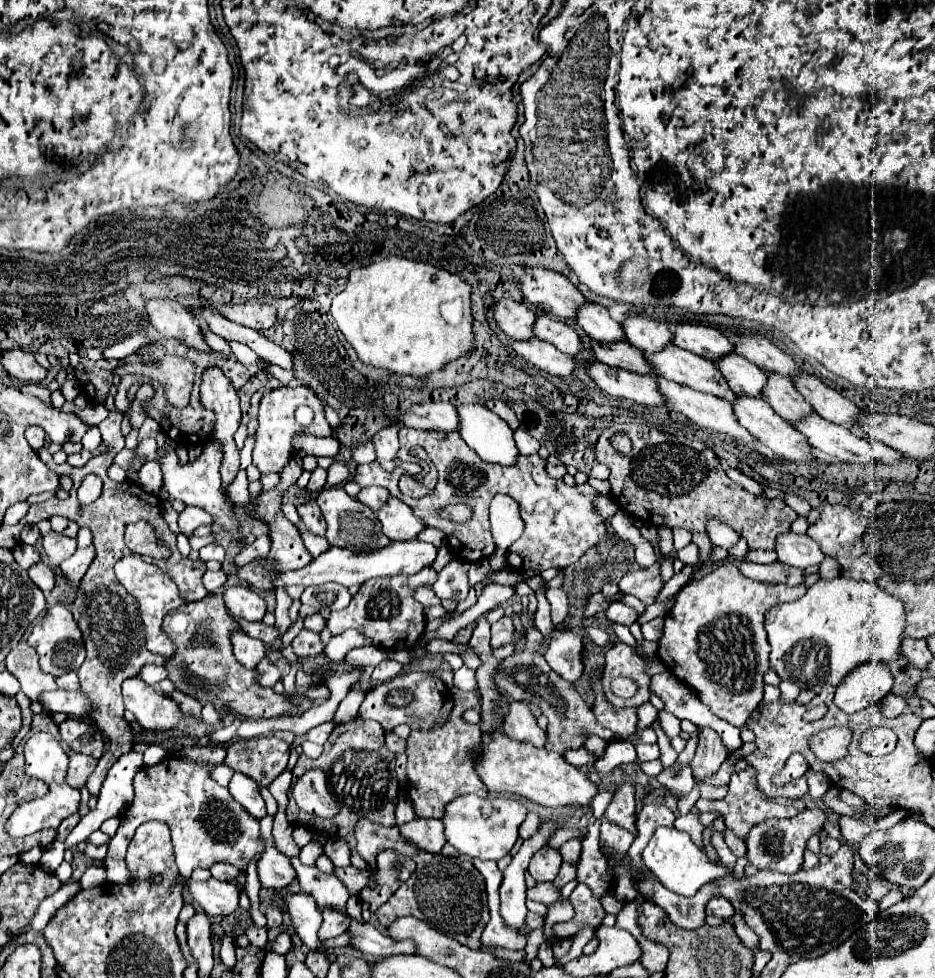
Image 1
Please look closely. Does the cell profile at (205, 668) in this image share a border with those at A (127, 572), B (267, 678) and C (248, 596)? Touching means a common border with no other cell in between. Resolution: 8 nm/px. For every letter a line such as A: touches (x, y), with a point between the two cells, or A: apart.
A: touches (166, 632)
B: touches (259, 683)
C: touches (223, 601)

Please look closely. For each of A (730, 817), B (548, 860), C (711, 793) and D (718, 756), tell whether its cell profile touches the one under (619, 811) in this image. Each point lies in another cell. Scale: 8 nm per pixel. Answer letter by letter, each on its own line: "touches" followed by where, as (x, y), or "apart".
A: apart
B: apart
C: apart
D: apart

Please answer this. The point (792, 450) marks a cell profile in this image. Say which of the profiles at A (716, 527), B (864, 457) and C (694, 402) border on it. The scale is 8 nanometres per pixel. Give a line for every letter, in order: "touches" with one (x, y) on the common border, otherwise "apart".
A: apart
B: touches (801, 434)
C: touches (739, 423)

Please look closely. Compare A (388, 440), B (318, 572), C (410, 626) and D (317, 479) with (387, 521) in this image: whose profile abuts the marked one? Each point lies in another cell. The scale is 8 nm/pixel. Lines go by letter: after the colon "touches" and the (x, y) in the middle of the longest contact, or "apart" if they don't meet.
A: apart
B: touches (404, 540)
C: apart
D: apart

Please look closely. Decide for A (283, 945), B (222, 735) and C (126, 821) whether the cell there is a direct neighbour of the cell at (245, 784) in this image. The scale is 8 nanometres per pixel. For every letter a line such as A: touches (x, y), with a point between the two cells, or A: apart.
A: apart
B: apart
C: touches (241, 805)

